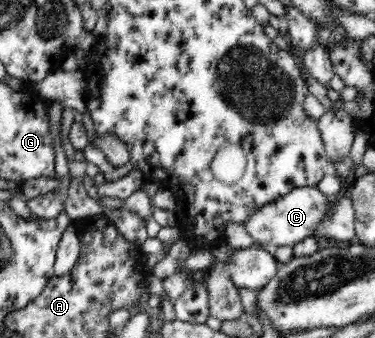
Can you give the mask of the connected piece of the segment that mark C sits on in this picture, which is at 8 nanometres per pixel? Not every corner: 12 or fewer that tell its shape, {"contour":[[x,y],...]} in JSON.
{"contour":[[295,188],[243,225],[261,246],[313,237],[331,199]]}

